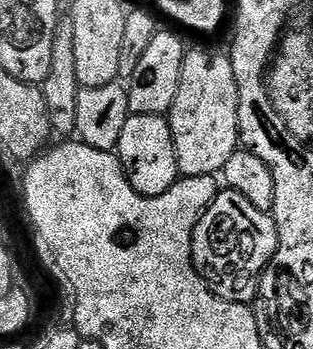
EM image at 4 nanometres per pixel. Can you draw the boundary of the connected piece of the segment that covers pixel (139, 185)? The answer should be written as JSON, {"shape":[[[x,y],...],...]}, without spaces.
{"shape":[[[130,114],[127,124],[123,124],[115,153],[131,188],[135,188],[135,192],[144,198],[163,196],[163,192],[170,190],[178,180],[177,157],[166,115]]]}

